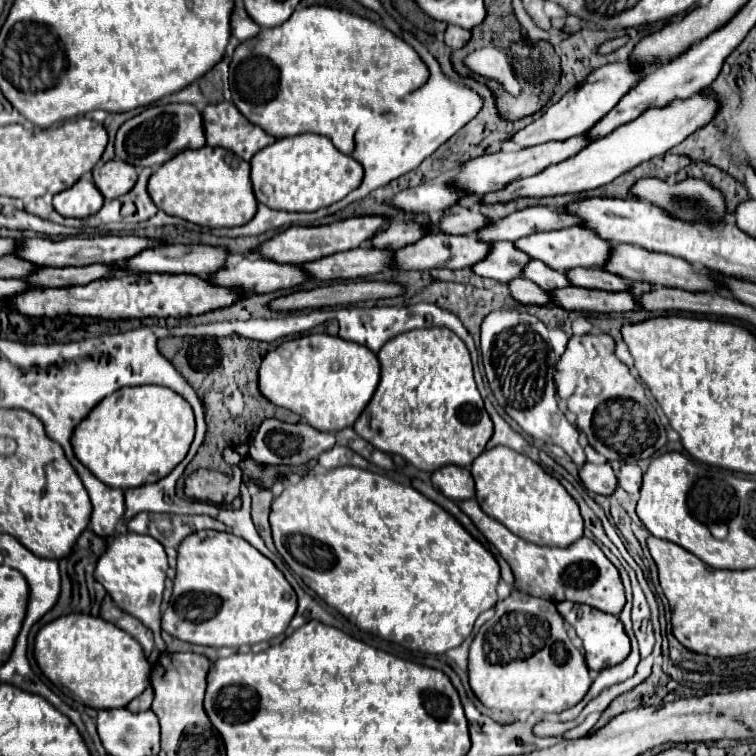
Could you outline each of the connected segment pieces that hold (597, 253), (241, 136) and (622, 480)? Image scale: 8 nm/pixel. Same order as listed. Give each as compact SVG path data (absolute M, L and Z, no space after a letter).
M578 226L542 232L542 234L530 234L530 236L516 240L514 244L522 252L526 252L530 258L542 260L544 264L548 264L550 268L560 270L560 272L568 272L568 270L578 268L578 266L582 266L582 268L604 268L608 264L610 252L612 252L612 244L608 240L602 240L590 228L578 228Z
M220 102L220 104L214 104L214 106L206 106L204 108L204 128L206 128L206 136L208 136L208 140L206 140L208 146L220 146L220 148L232 150L240 158L244 158L246 162L250 162L250 158L258 150L276 142L274 136L266 134L260 126L248 122L232 102Z
M624 463L618 474L618 485L628 494L639 493L642 484L643 471L635 463Z

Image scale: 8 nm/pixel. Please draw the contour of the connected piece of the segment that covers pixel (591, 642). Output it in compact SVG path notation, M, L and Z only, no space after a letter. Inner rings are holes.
M560 602L558 604L558 612L562 614L562 618L566 622L570 622L578 634L578 638L584 642L584 652L586 652L586 664L592 672L600 672L608 666L616 666L622 660L628 658L630 652L630 638L624 632L622 622L606 612L588 608L586 604L576 604L576 602Z

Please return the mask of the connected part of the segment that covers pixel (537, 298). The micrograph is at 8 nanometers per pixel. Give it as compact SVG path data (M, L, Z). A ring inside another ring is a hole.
M516 278L508 286L512 290L514 300L518 300L520 304L536 304L536 306L550 306L550 304L554 304L552 296L546 290L542 290L540 286L536 286L534 282L530 282L530 280Z

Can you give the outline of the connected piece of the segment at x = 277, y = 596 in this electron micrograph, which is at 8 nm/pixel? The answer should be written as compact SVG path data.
M204 530L194 532L180 546L174 594L162 616L162 630L192 644L240 648L284 634L294 614L296 592L272 560L244 538Z

